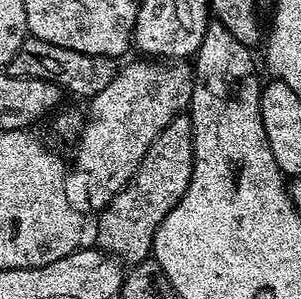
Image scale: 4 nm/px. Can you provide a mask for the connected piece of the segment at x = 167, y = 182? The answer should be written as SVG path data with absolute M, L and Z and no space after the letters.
M184 113L157 133L157 141L149 145L149 153L141 161L137 173L133 173L130 181L98 212L99 228L95 231L99 238L98 250L114 255L124 265L152 258L157 229L161 221L169 217L177 201L185 197L185 189L191 184L194 160L193 125L190 114Z

